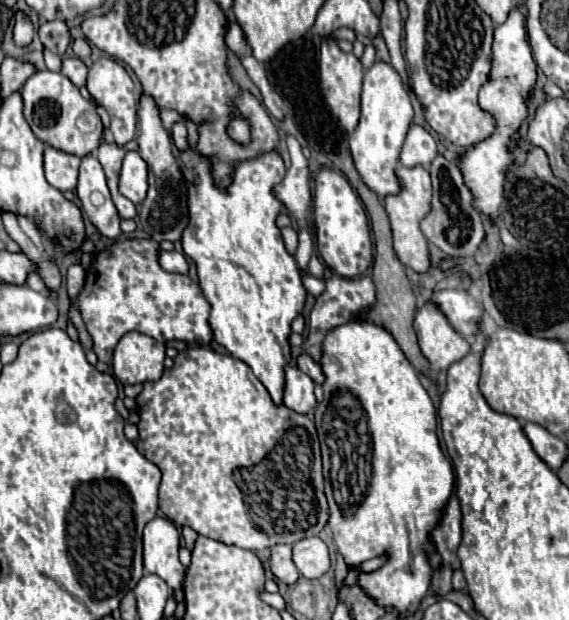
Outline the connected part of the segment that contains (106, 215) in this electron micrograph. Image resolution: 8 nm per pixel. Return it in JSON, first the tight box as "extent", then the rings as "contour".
{"extent":[76,155,122,239],"contour":[[[86,155],[82,159],[76,195],[82,203],[82,211],[104,237],[116,239],[122,233],[118,211],[112,203],[104,169],[98,163],[96,155]]]}

